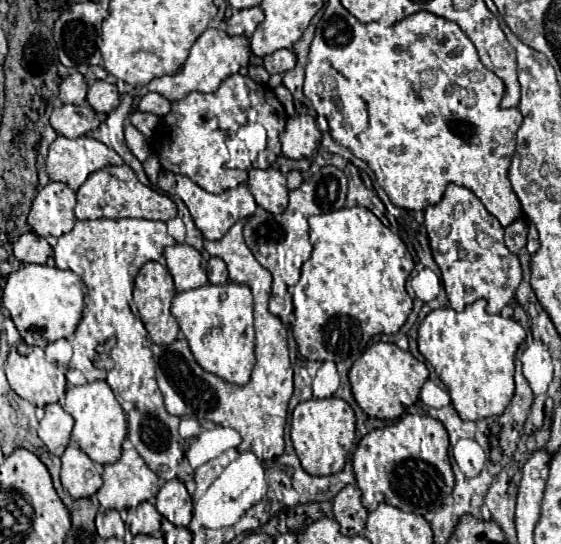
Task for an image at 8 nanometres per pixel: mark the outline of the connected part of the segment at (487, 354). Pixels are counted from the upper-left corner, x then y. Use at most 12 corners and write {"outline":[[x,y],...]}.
{"outline":[[478,299],[428,313],[418,349],[464,421],[500,415],[526,337]]}

